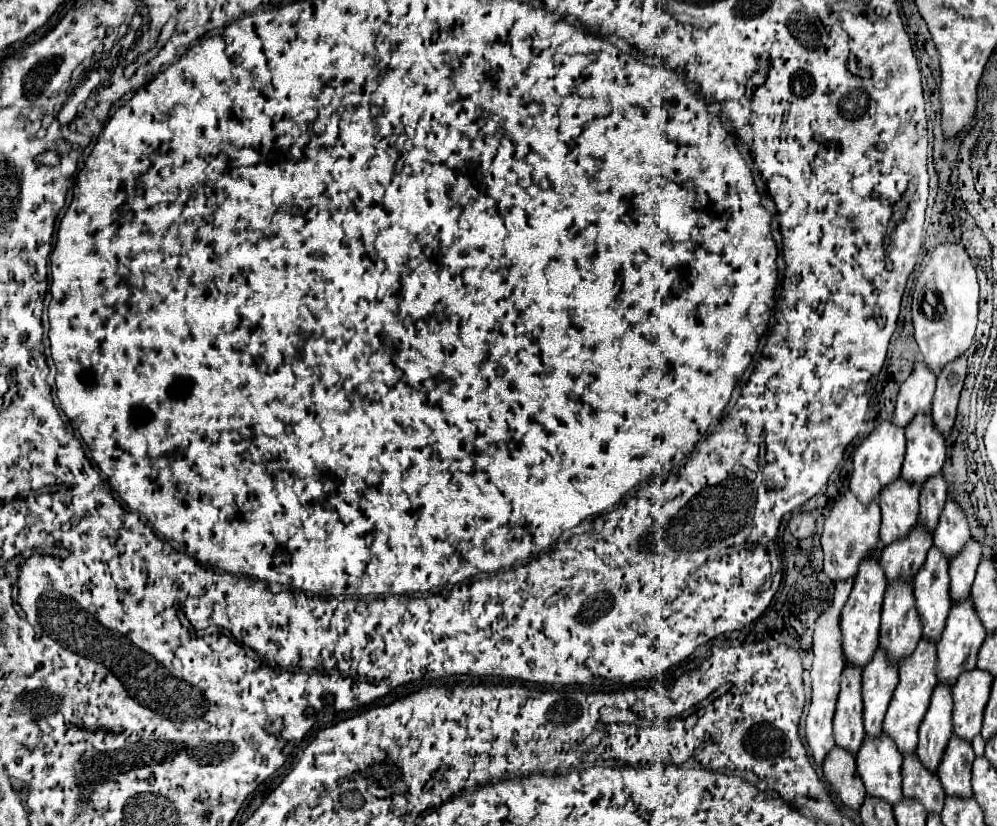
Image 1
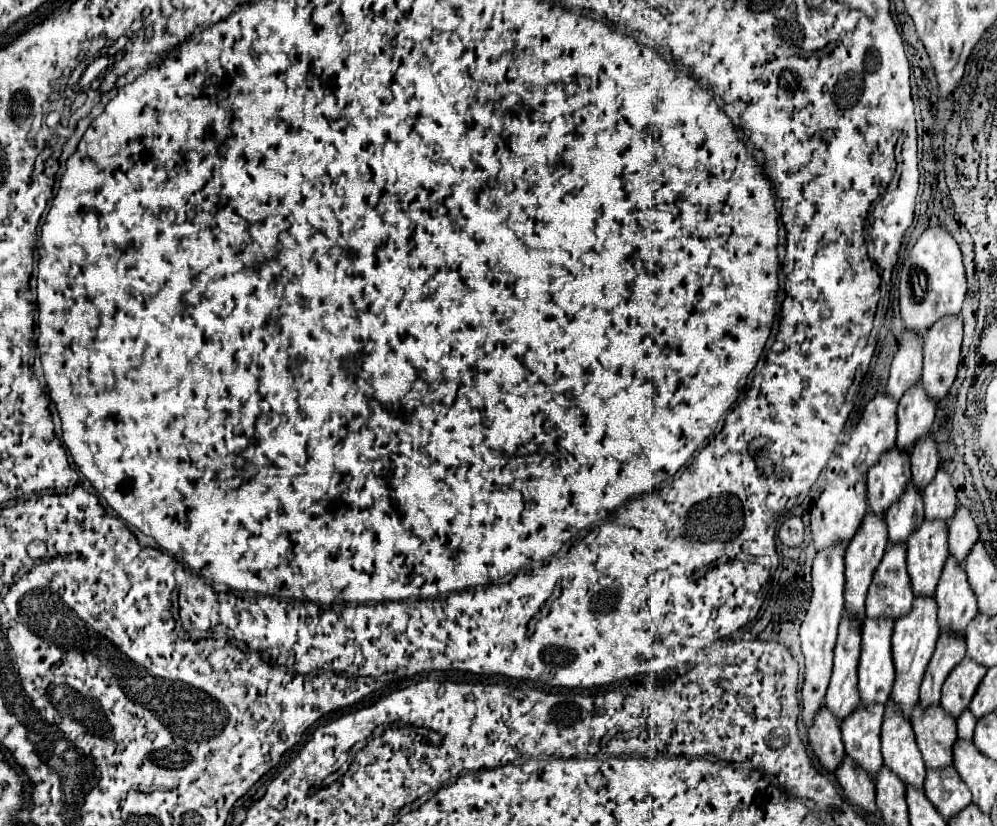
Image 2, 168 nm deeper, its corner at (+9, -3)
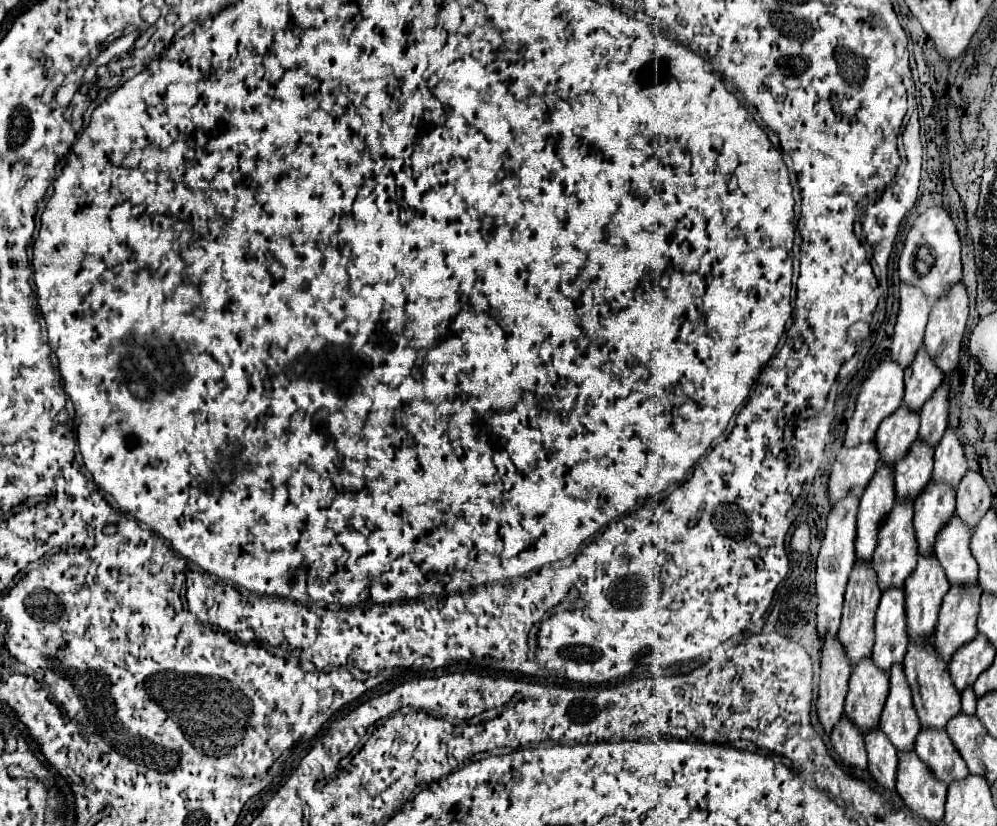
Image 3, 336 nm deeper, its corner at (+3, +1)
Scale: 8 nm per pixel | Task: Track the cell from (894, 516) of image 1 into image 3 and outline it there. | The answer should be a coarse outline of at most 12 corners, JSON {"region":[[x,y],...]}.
{"region":[[905,405],[875,437],[881,463],[893,467],[917,439],[919,413]]}

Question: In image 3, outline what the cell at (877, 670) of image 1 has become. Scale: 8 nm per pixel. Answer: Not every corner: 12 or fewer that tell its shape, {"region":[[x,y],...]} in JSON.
{"region":[[903,587],[883,591],[873,663],[889,671],[909,643]]}

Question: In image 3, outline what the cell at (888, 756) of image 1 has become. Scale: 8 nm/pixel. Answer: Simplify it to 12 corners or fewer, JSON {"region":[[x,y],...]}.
{"region":[[867,657],[851,671],[847,717],[879,725],[889,673]]}

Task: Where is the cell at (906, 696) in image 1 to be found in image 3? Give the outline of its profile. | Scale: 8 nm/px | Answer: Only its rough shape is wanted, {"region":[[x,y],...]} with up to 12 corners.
{"region":[[935,555],[905,579],[909,639],[927,641],[949,591]]}

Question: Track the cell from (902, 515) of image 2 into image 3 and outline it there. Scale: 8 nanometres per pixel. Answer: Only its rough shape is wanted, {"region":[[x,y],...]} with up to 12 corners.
{"region":[[917,439],[895,463],[897,497],[915,499],[931,481],[933,447]]}

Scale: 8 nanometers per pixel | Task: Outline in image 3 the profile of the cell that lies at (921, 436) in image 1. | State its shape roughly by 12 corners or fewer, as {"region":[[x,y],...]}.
{"region":[[921,347],[905,369],[903,405],[919,411],[943,383]]}

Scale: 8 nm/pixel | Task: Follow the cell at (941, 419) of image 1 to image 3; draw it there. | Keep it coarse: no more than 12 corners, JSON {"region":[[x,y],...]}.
{"region":[[963,283],[931,307],[925,347],[945,375],[957,369],[969,301]]}

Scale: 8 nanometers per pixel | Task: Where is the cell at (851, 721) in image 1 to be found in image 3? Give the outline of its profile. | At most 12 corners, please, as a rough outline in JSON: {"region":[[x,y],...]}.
{"region":[[855,561],[839,639],[853,665],[871,657],[881,589]]}

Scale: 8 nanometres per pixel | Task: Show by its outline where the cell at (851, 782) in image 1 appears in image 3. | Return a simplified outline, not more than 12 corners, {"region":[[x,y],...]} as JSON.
{"region":[[823,637],[817,713],[825,733],[841,719],[851,661]]}

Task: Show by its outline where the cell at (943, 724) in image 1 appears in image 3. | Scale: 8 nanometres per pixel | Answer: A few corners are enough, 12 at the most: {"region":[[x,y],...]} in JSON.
{"region":[[951,585],[935,625],[947,663],[977,635],[981,585]]}

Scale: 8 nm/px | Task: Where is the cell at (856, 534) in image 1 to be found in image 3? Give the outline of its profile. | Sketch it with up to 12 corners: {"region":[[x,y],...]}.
{"region":[[875,441],[843,445],[831,469],[831,503],[863,491],[877,471]]}

